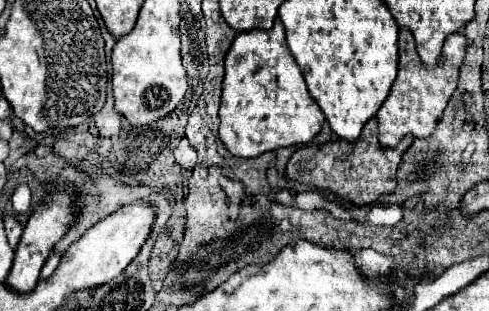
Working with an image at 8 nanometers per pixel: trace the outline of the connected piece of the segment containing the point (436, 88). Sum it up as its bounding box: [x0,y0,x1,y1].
[377,27,467,147]

